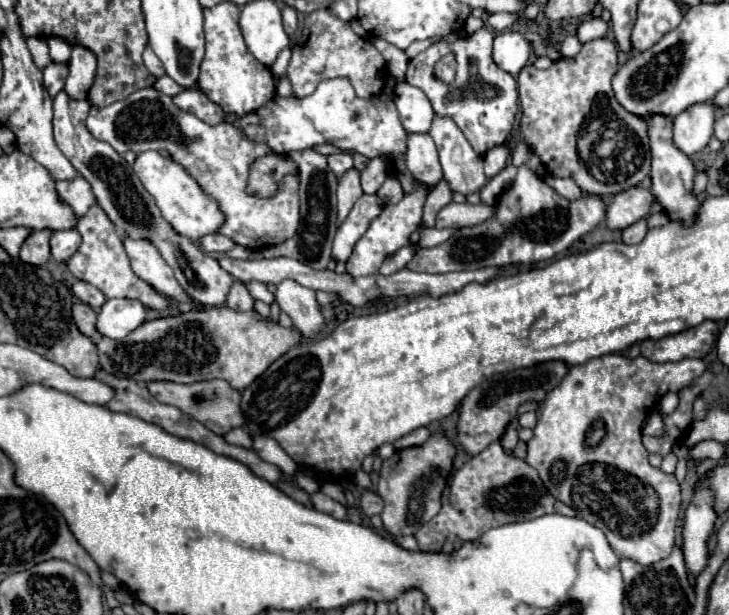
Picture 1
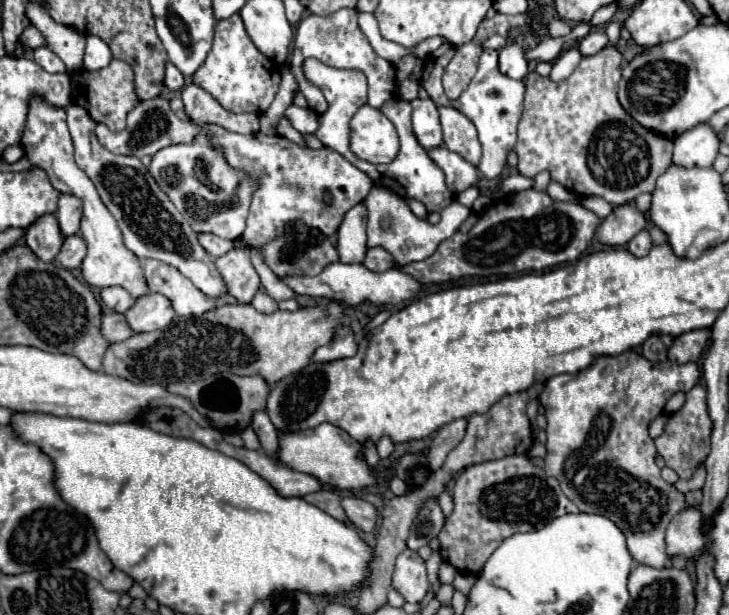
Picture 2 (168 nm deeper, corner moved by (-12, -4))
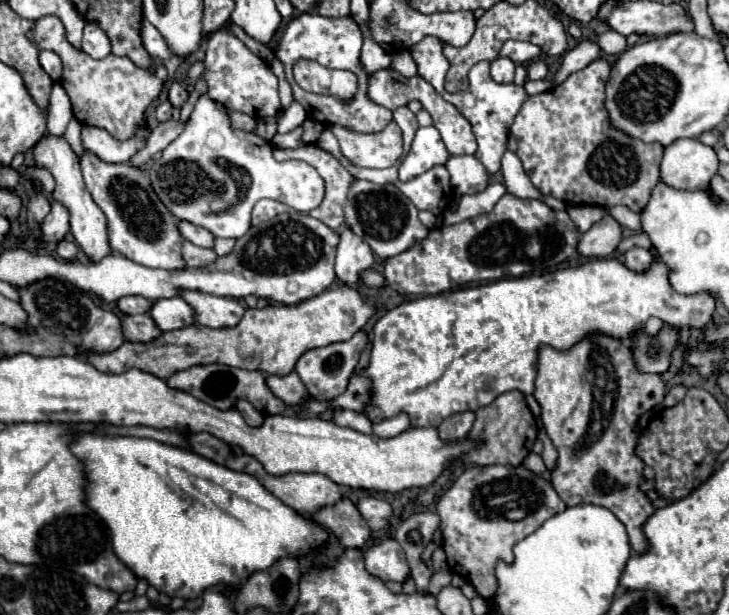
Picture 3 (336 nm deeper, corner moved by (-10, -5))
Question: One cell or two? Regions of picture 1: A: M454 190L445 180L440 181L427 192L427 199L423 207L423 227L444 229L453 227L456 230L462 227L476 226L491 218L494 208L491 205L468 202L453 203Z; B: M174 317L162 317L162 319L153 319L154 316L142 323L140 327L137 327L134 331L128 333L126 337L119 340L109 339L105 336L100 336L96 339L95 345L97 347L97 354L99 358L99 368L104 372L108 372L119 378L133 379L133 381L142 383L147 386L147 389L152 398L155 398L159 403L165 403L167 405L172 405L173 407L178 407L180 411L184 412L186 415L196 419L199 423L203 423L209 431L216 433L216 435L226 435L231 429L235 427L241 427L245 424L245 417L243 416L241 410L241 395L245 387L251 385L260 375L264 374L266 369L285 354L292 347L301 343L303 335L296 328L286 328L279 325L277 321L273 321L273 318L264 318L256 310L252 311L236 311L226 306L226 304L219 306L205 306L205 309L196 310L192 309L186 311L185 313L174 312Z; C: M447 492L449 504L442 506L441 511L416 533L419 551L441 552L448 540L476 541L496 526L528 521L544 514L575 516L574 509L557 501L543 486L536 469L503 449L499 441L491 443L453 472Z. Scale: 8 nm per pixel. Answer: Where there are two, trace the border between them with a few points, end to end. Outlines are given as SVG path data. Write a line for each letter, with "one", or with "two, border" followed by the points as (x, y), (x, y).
A: two, border (451, 202), (446, 204), (435, 215), (433, 226)
B: two, border (145, 384), (153, 380), (186, 383), (218, 377), (223, 378), (240, 391)
C: one

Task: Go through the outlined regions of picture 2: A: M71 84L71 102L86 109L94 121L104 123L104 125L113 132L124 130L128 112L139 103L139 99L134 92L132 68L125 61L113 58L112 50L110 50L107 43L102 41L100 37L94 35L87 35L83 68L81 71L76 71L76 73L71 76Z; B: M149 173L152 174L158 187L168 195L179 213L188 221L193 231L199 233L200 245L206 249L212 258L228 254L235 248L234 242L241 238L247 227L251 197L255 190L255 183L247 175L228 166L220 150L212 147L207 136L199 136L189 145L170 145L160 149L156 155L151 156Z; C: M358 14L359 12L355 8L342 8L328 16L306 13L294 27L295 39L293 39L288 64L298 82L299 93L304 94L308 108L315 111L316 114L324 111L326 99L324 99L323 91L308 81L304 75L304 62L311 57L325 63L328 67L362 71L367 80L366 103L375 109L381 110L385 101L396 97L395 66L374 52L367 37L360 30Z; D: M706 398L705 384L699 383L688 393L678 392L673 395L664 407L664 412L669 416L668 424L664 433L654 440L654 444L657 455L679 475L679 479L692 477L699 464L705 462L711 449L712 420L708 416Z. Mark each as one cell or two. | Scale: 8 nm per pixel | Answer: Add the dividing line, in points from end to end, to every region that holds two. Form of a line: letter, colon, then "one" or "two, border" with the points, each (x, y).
A: two, border (112, 57), (105, 66), (97, 70), (85, 70), (83, 67)
B: two, border (199, 233), (210, 232), (222, 238), (228, 238), (232, 242)
C: one
D: two, border (685, 393), (683, 405), (668, 415)

